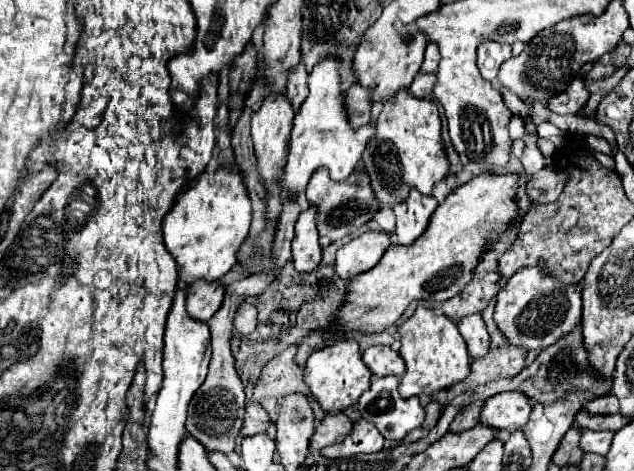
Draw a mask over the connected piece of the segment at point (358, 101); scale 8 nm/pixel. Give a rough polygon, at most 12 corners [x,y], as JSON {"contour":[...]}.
{"contour":[[352,84],[344,92],[348,122],[360,128],[370,122],[368,90]]}

